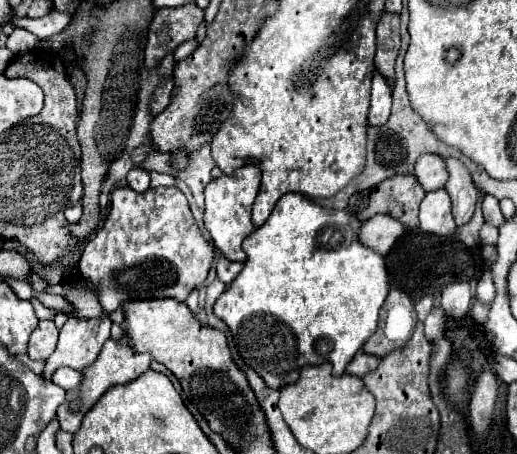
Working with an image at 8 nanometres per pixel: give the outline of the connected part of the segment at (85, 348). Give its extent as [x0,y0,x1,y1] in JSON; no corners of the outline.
[40,318,112,380]

